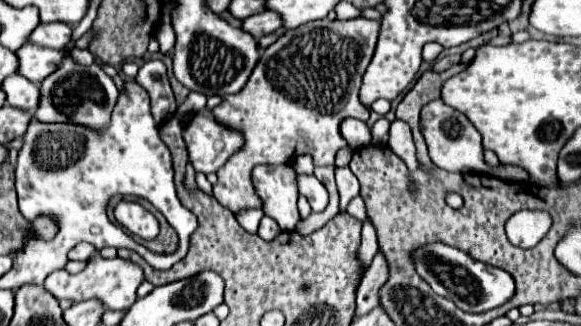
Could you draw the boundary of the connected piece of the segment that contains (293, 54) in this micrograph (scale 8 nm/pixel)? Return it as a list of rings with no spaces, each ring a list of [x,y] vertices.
[[[325,17],[321,21],[309,21],[297,29],[285,31],[273,45],[269,45],[261,53],[261,59],[253,69],[245,89],[241,89],[241,93],[221,97],[223,101],[213,109],[215,121],[221,121],[221,125],[229,125],[229,129],[241,129],[241,135],[245,135],[245,145],[237,153],[233,153],[233,157],[229,157],[229,163],[225,163],[217,171],[213,193],[221,205],[231,209],[233,213],[241,209],[261,207],[261,199],[255,195],[251,185],[251,169],[259,163],[289,163],[295,155],[309,153],[317,167],[333,165],[335,153],[347,145],[347,141],[339,133],[341,119],[369,119],[369,109],[359,101],[359,87],[361,75],[365,73],[373,57],[377,35],[377,19],[355,17],[347,21],[329,21]]]

